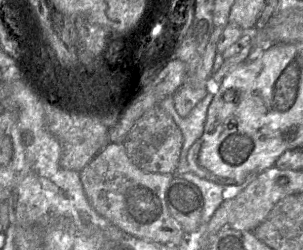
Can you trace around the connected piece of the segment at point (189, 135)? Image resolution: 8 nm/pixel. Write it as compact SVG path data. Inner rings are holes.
M210 92L192 109L186 117L179 115L175 109L172 96L167 96L159 103L167 113L174 119L175 123L181 129L183 134L183 145L179 157L175 175L183 175L190 171L187 162L187 154L192 144L198 140L203 132L206 122L208 107L213 99L213 94Z

